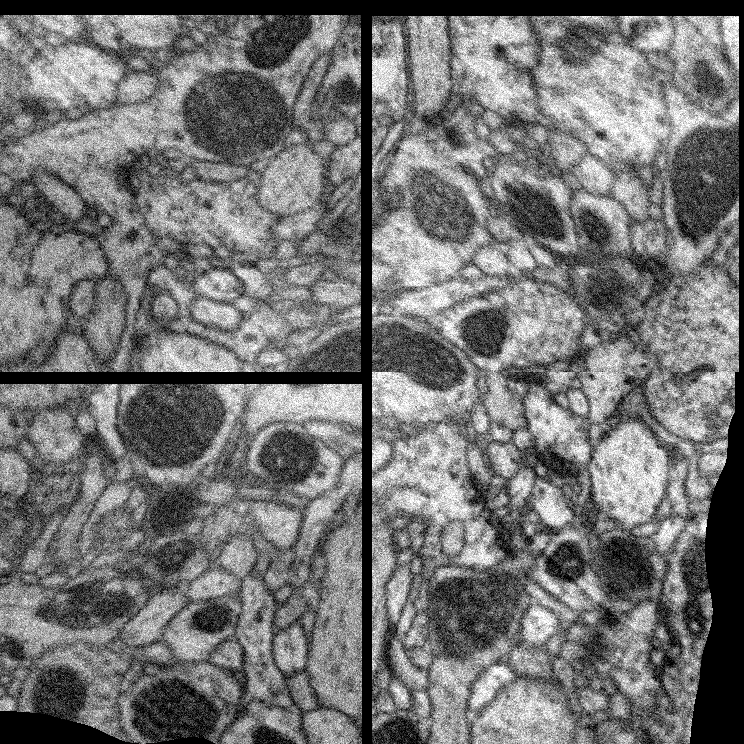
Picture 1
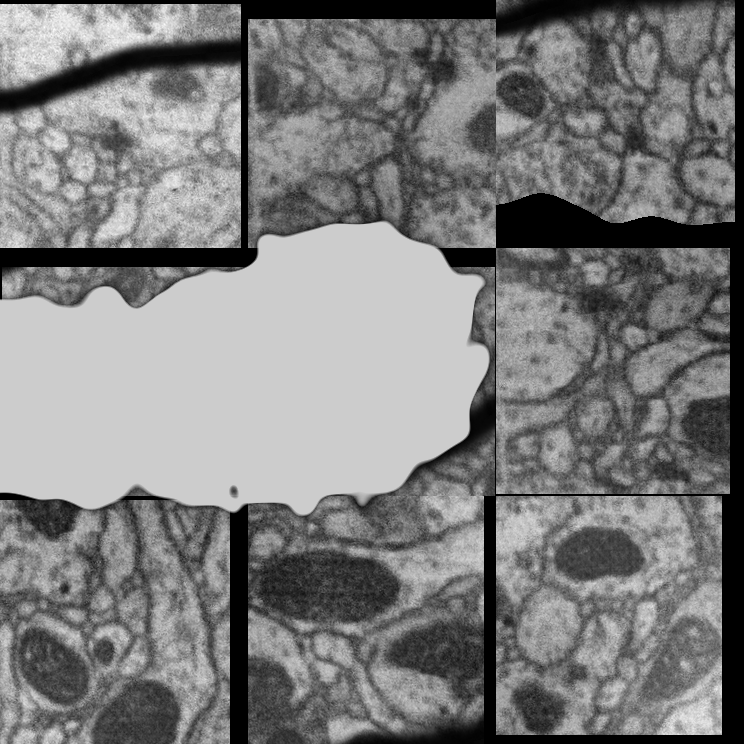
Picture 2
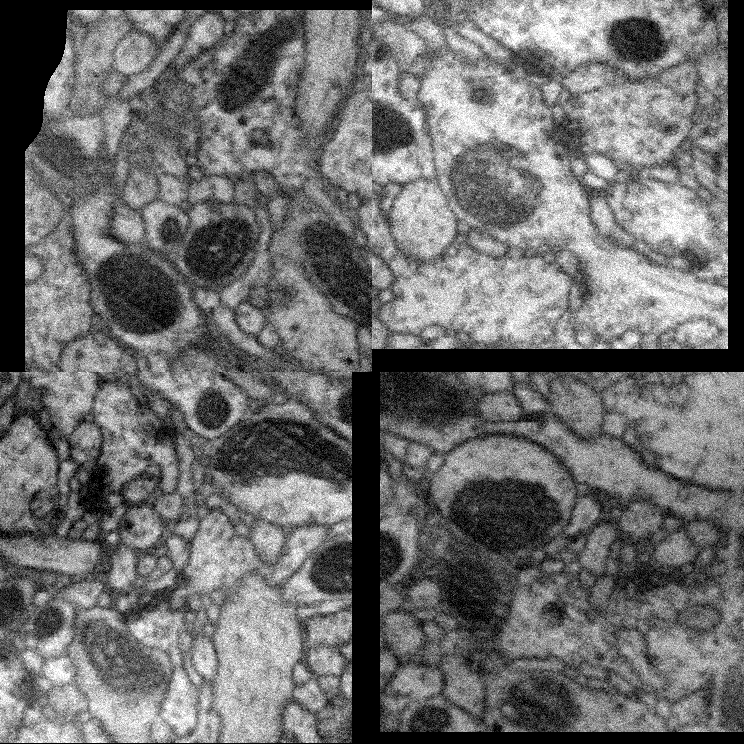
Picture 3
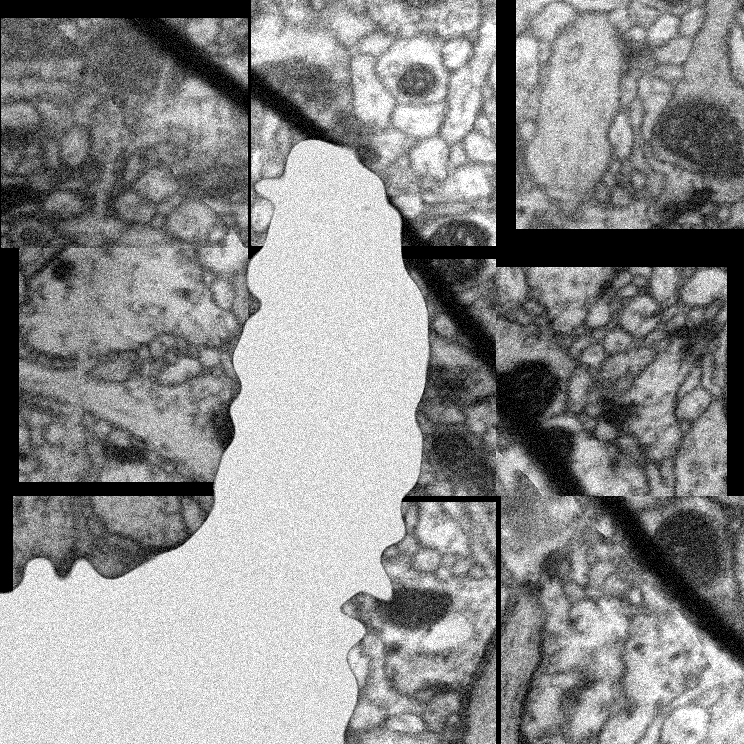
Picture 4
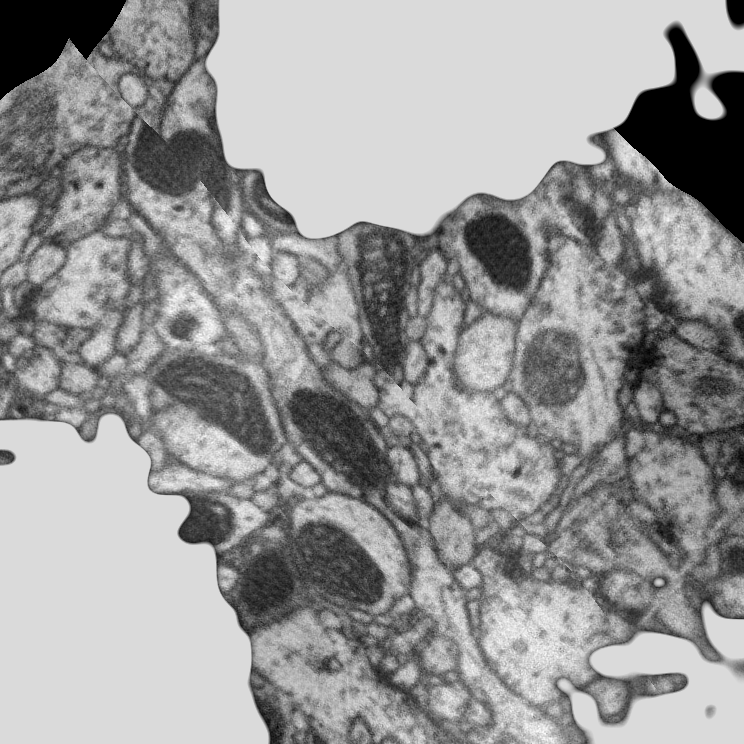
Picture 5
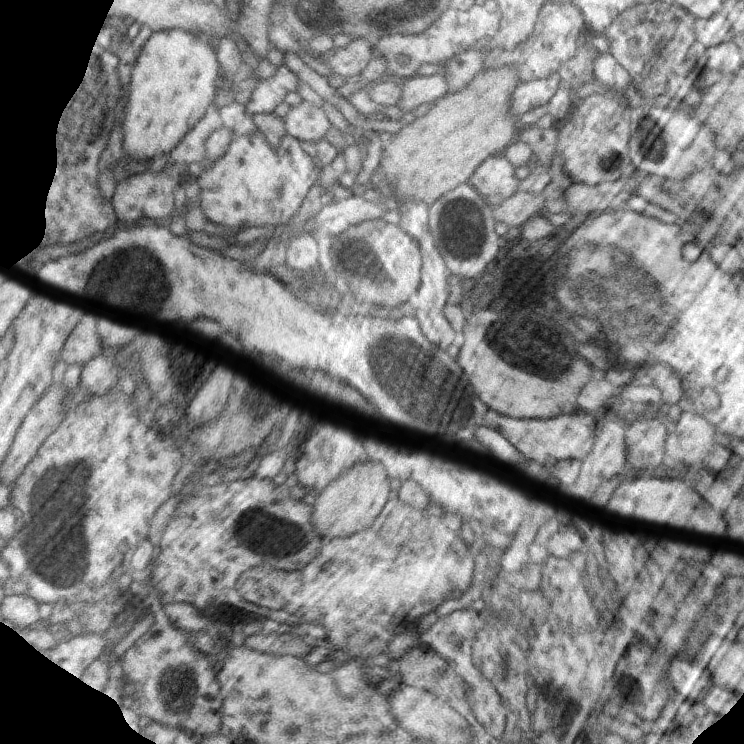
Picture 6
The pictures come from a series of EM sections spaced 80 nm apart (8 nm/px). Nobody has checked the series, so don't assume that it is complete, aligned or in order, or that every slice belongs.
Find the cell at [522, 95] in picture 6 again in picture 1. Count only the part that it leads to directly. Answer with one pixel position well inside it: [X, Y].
[292, 652]

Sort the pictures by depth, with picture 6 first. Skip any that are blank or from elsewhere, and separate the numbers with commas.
6, 2, 5, 3, 4, 1

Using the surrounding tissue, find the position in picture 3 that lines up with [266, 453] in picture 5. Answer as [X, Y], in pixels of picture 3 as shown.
[346, 472]

